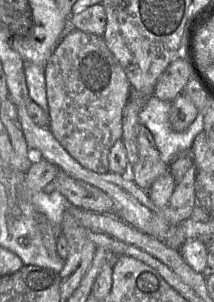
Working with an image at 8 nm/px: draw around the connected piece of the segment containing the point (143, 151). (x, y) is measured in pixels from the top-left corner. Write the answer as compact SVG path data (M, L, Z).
M142 124L138 131L138 161L133 169L135 183L146 192L168 171L168 164L161 159L152 133Z

